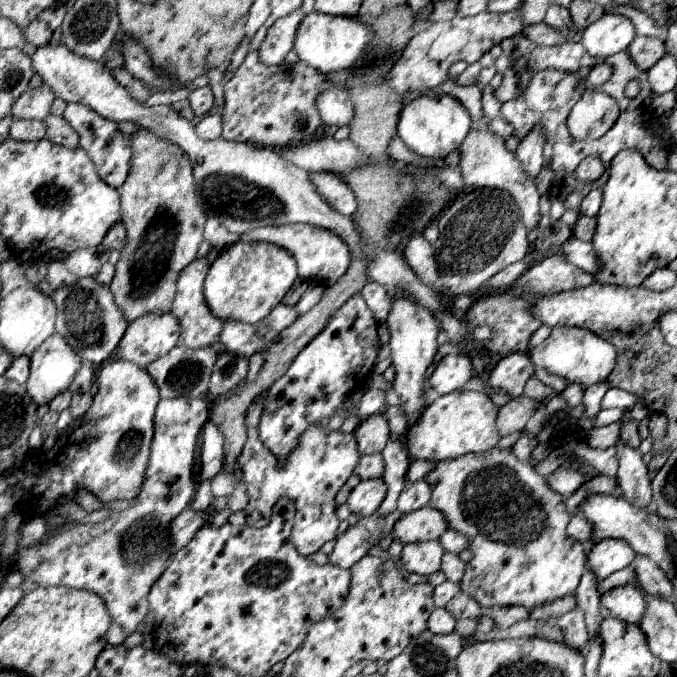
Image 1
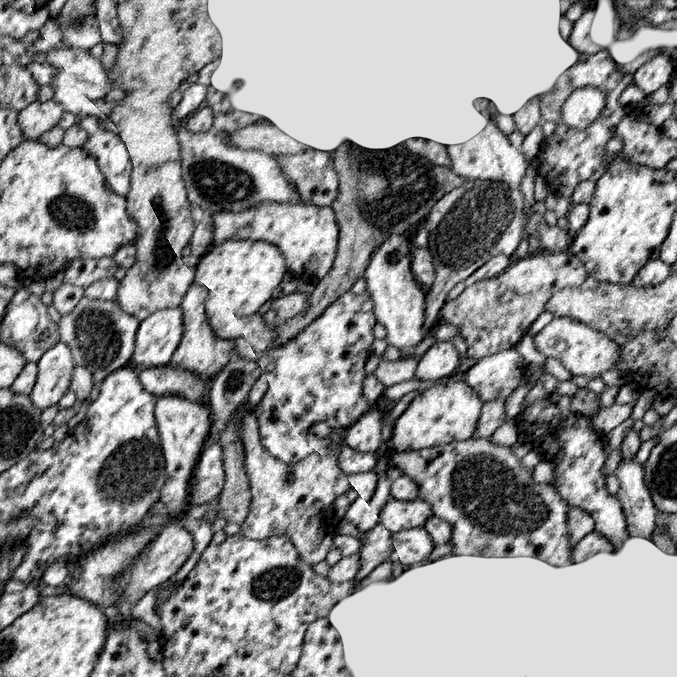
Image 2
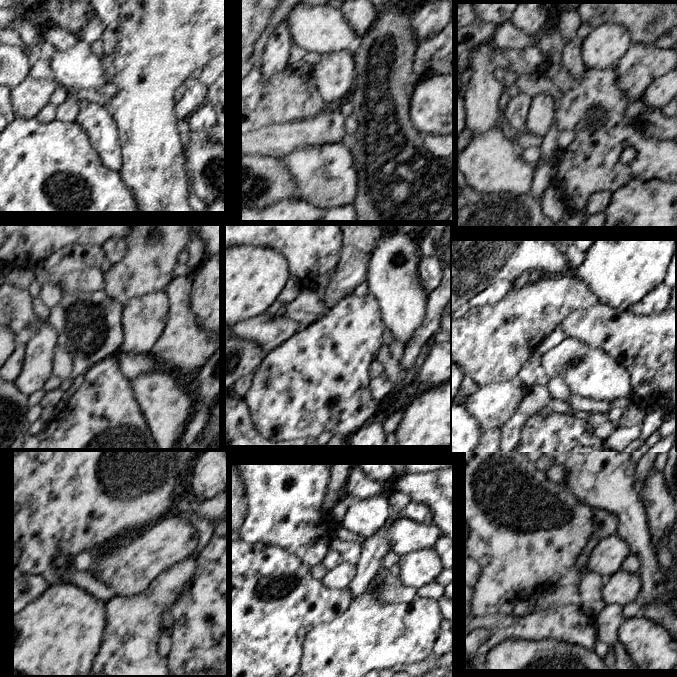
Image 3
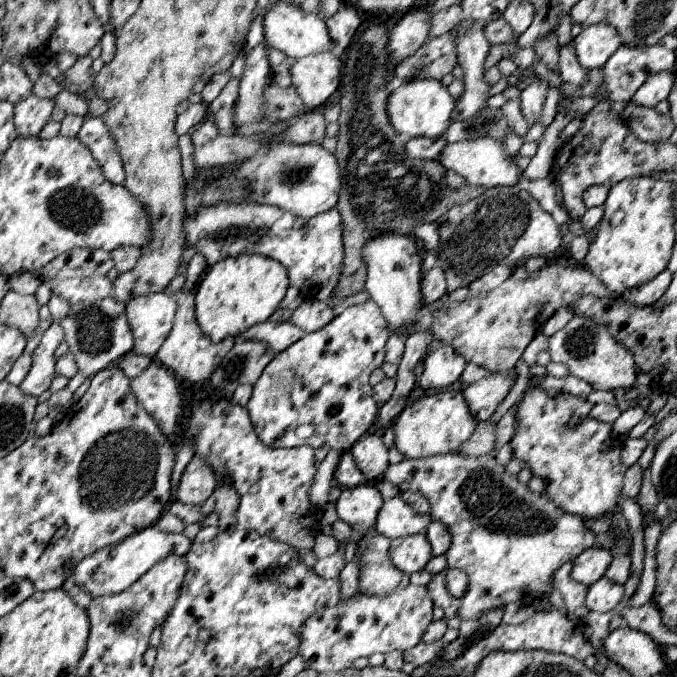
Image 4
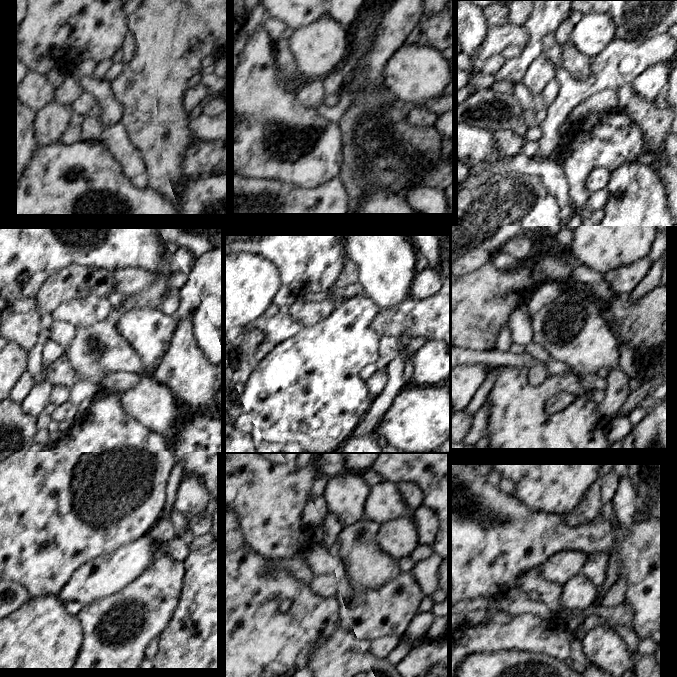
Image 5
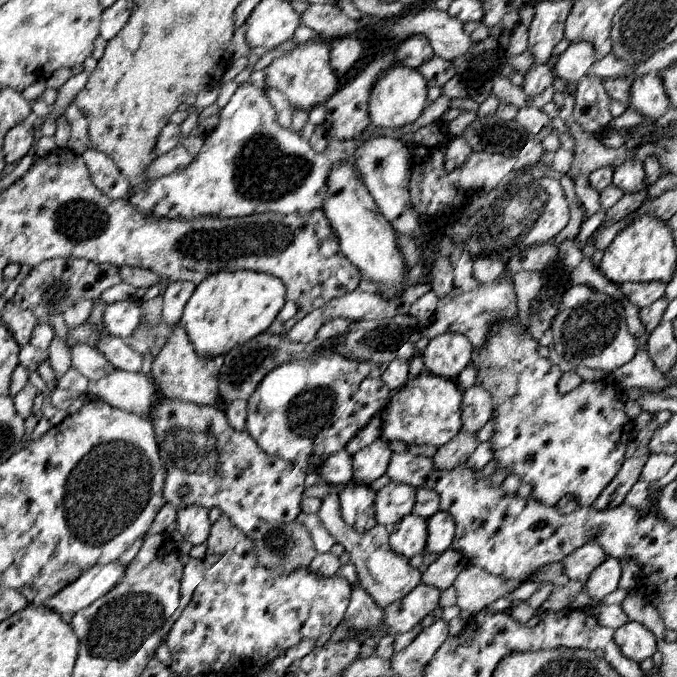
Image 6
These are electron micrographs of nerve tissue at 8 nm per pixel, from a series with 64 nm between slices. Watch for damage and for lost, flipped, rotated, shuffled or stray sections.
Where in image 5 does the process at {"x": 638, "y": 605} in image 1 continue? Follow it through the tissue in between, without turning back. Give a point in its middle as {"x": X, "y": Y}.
{"x": 578, "y": 592}

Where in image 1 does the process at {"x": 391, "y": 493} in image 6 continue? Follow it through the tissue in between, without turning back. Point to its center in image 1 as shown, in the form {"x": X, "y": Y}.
{"x": 426, "y": 524}

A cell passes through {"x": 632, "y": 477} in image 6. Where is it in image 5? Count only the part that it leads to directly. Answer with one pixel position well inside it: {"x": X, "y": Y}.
{"x": 590, "y": 509}

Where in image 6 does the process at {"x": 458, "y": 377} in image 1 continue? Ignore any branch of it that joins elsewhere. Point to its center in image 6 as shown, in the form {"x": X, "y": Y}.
{"x": 449, "y": 354}

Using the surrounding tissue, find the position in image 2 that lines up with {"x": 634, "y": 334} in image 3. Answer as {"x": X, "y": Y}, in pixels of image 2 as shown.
{"x": 629, "y": 310}

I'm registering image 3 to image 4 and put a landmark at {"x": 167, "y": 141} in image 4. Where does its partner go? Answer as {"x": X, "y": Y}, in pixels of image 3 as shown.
{"x": 164, "y": 126}

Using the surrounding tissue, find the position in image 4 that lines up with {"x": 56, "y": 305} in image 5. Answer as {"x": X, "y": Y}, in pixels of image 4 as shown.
{"x": 56, "y": 287}

